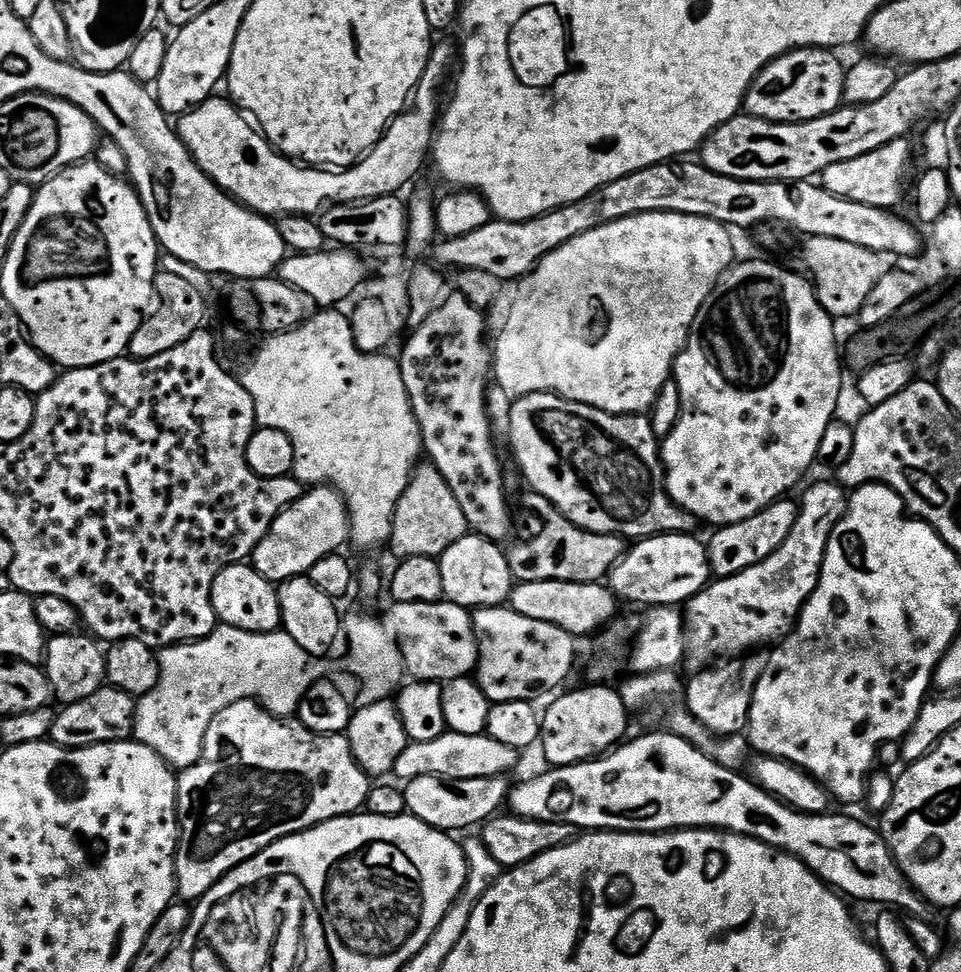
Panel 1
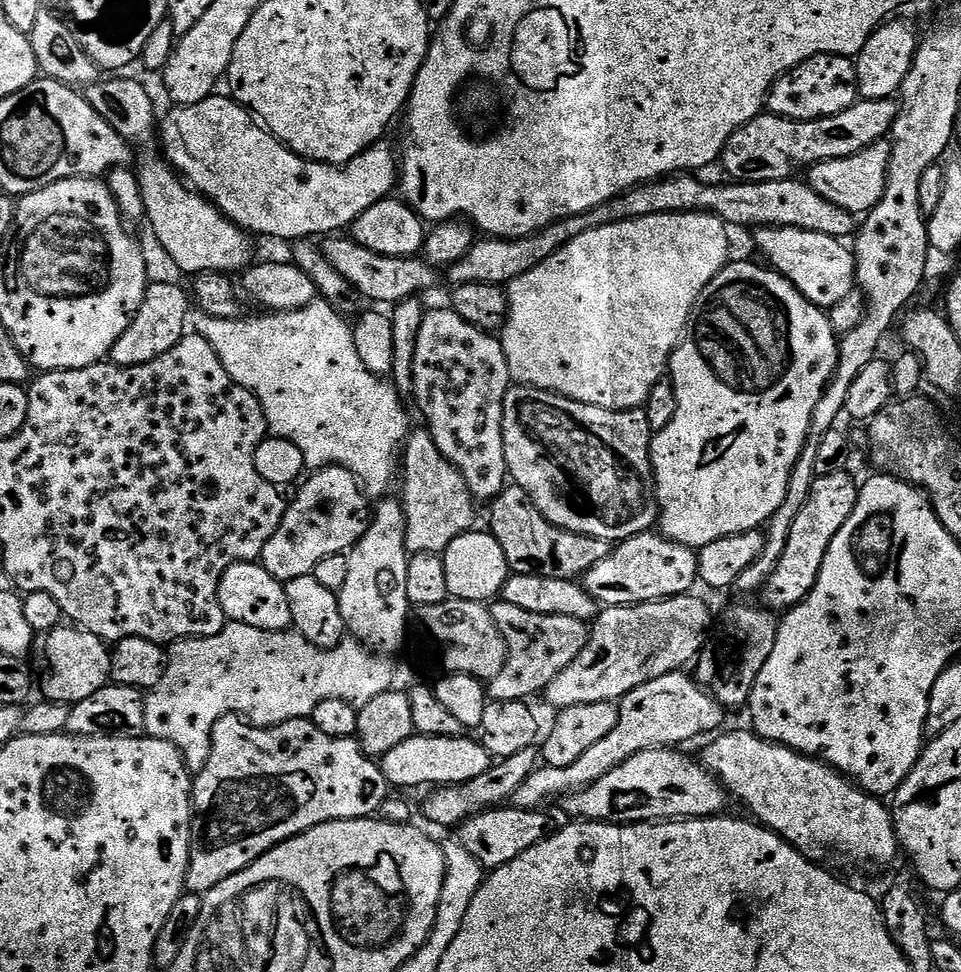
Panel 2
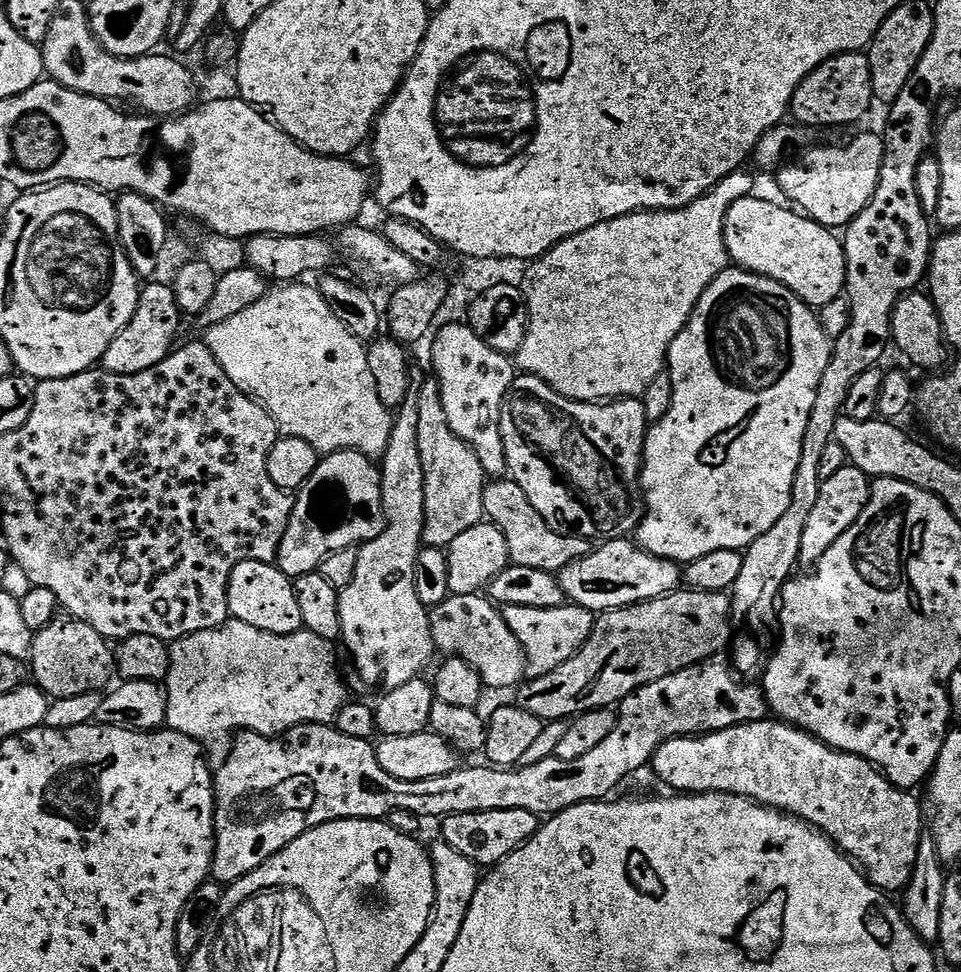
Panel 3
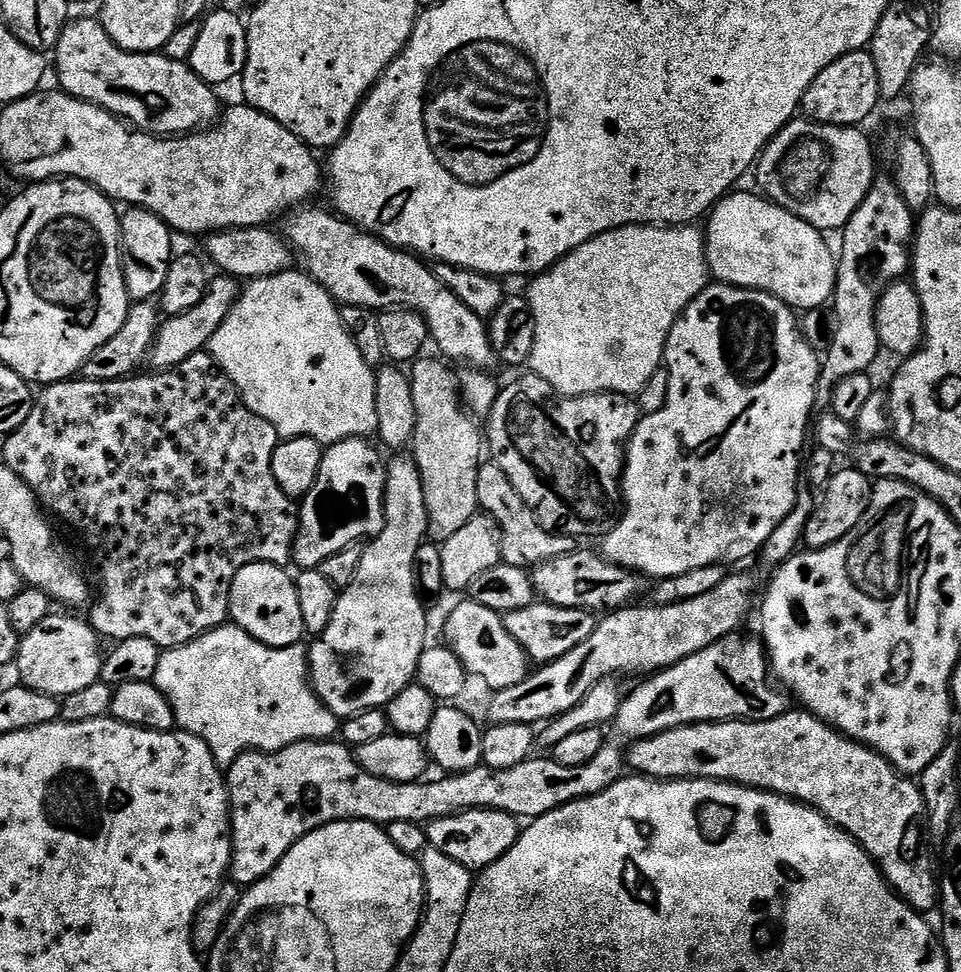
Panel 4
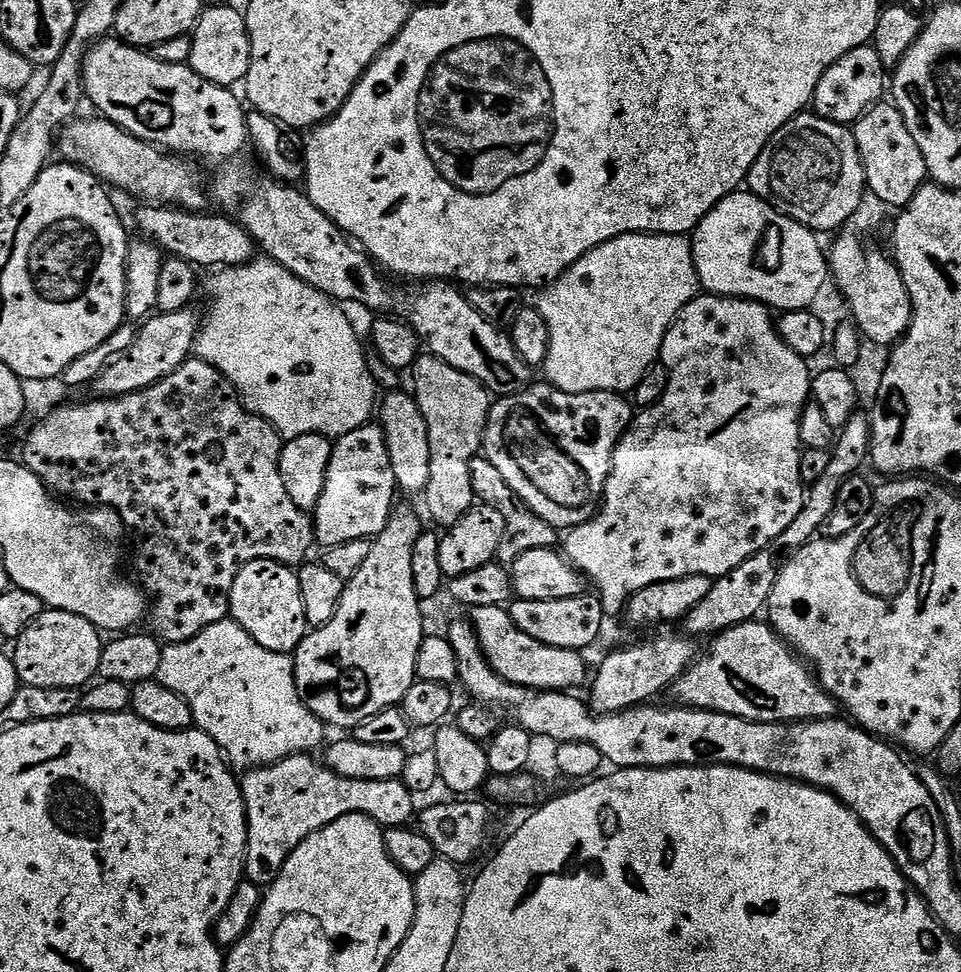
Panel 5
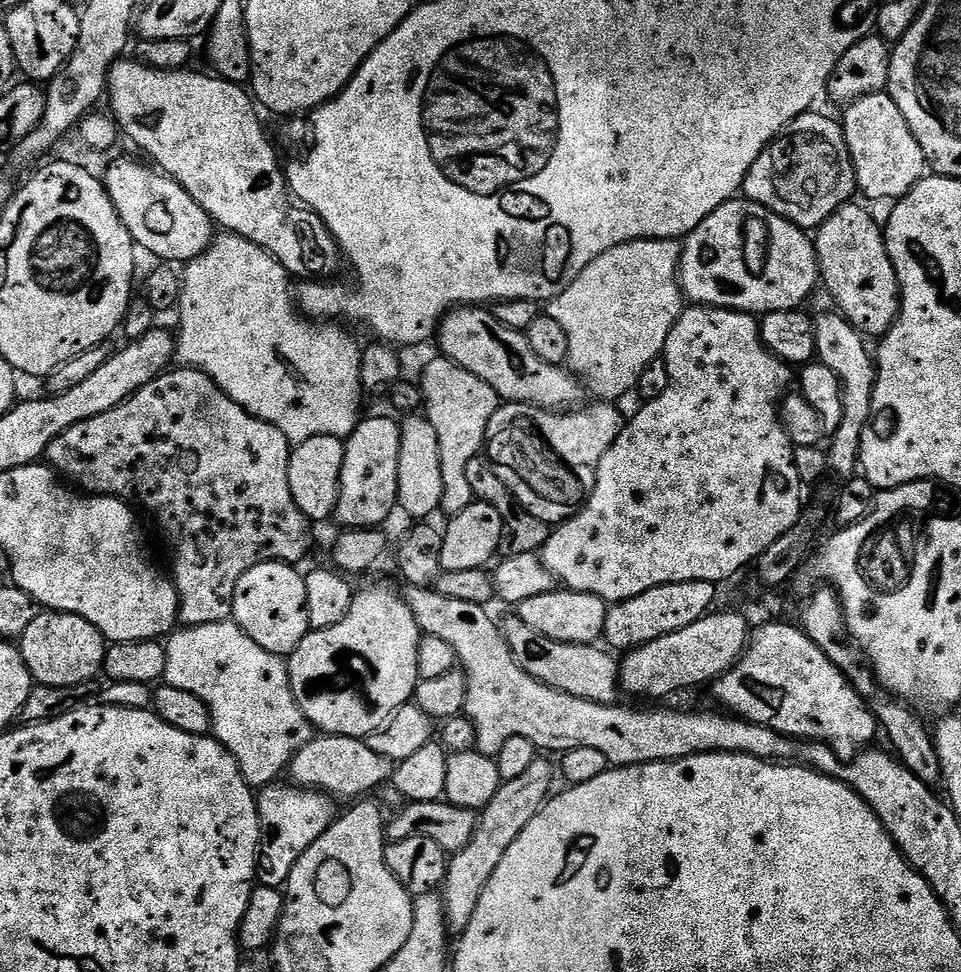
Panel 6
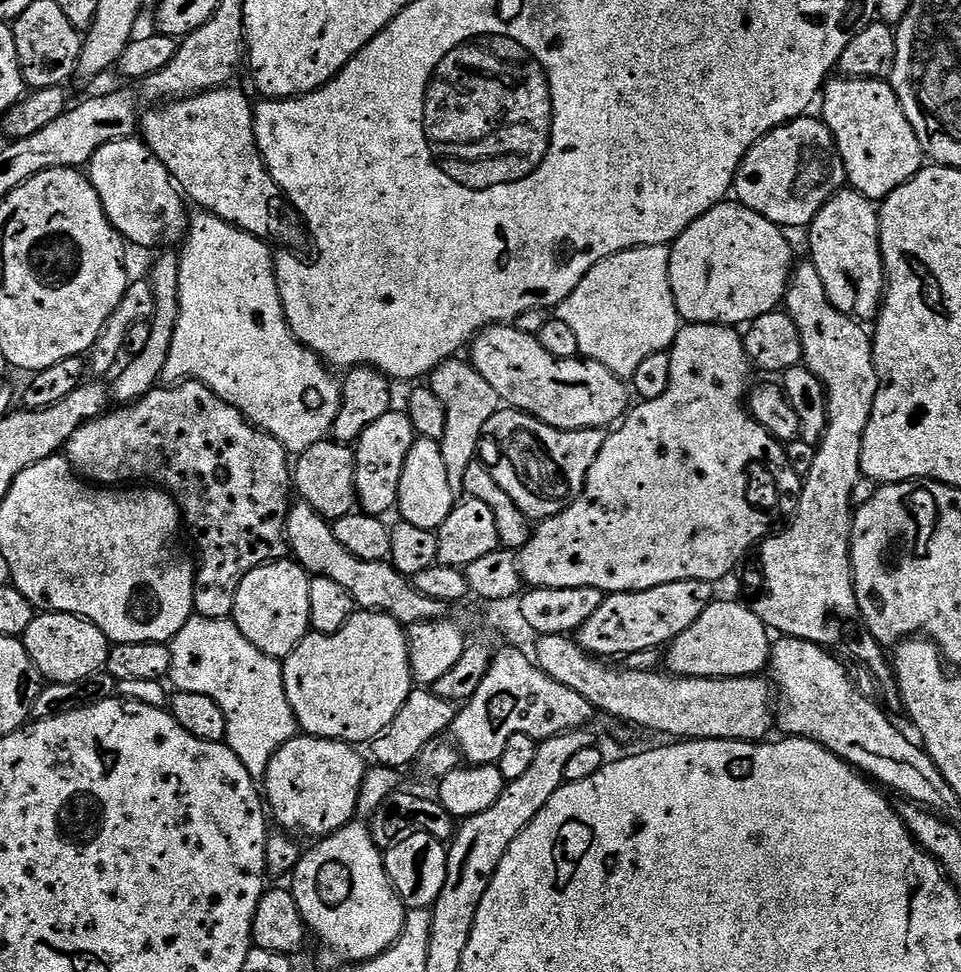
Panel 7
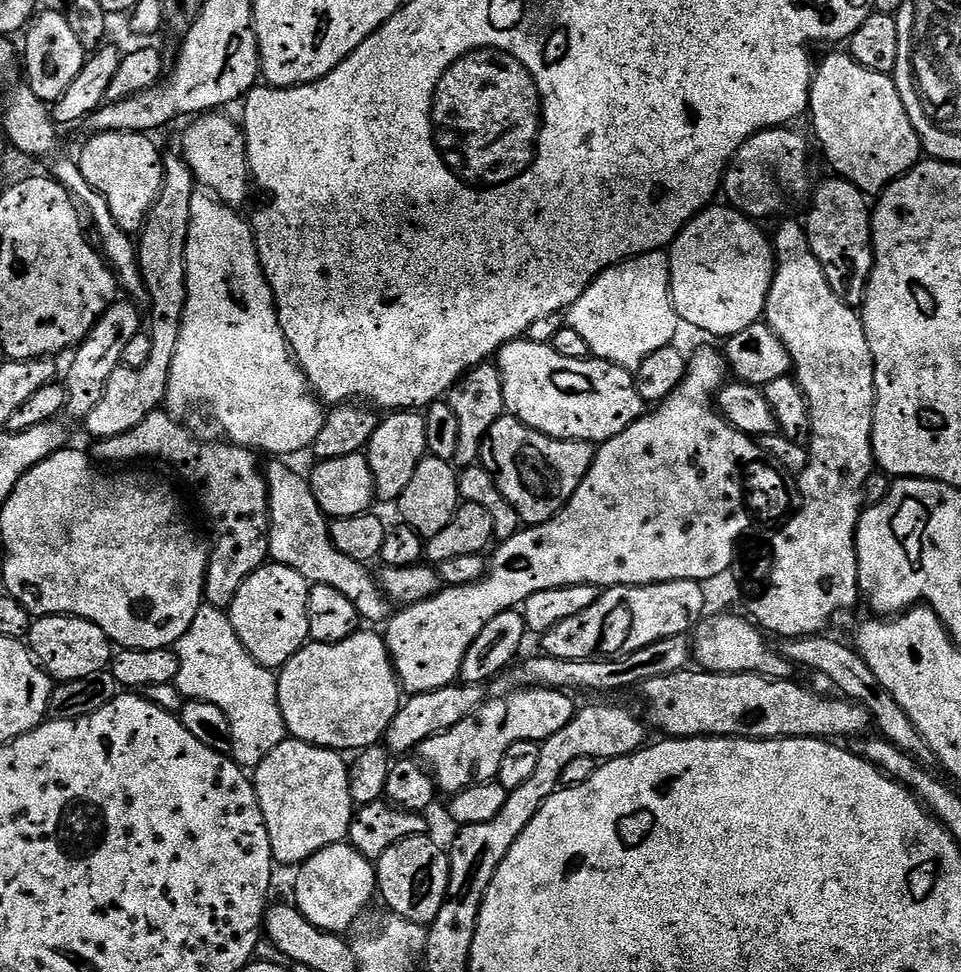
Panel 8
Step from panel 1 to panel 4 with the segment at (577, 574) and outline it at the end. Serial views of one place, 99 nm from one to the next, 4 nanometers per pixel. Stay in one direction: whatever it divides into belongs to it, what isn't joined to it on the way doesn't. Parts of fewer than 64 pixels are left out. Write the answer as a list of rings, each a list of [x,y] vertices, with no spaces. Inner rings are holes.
[[[494,462],[481,463],[478,470],[478,502],[479,511],[498,522],[500,558],[503,563],[528,570],[537,564],[545,564],[548,560],[577,551],[577,537],[547,532],[536,520],[530,506],[522,502],[522,494],[514,490],[510,478],[506,478],[506,474]]]

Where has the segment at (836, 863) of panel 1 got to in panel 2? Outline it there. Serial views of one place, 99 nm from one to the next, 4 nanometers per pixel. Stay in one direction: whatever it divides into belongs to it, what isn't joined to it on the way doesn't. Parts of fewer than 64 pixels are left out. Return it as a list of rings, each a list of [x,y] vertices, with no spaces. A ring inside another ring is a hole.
[[[651,748],[642,754],[634,754],[622,766],[610,770],[606,778],[598,778],[582,792],[574,792],[563,801],[569,817],[585,820],[603,820],[606,824],[643,824],[645,822],[663,822],[681,818],[699,818],[701,816],[719,816],[730,801],[729,793],[723,784],[704,767],[699,759],[691,760],[683,756],[683,751],[671,748]]]

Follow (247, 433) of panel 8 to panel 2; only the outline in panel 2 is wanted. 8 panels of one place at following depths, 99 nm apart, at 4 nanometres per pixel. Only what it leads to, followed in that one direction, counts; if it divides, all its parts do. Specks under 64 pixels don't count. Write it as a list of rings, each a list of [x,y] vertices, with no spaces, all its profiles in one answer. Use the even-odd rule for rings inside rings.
[[[317,298],[295,312],[264,315],[268,316],[227,320],[200,314],[197,320],[195,317],[194,332],[210,342],[214,354],[218,354],[222,366],[226,366],[226,374],[230,374],[238,386],[250,390],[250,394],[258,398],[266,414],[269,433],[294,442],[294,446],[302,450],[305,469],[345,468],[355,474],[365,497],[383,497],[387,493],[384,491],[392,484],[392,475],[395,472],[397,475],[398,461],[410,431],[405,401],[395,384],[370,374],[370,370],[362,366],[362,358],[358,358],[358,346],[354,346],[352,341],[350,324],[327,300]]]

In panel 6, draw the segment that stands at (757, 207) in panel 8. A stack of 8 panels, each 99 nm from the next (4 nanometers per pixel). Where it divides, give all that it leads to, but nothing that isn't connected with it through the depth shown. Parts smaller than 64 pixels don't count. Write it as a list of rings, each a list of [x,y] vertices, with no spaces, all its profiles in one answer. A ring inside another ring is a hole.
[[[816,110],[805,112],[758,154],[746,174],[742,192],[747,199],[802,229],[819,229],[858,192],[843,127],[828,116],[819,116]]]

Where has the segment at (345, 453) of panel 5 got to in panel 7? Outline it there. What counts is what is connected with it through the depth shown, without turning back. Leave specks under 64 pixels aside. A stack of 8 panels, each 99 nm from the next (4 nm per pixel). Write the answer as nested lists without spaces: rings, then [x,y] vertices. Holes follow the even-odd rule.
[[[393,410],[382,414],[382,418],[378,418],[370,430],[356,439],[356,499],[359,507],[368,515],[384,518],[388,511],[396,508],[402,466],[406,466],[406,454],[410,454],[410,446],[414,446],[417,438],[407,411]]]

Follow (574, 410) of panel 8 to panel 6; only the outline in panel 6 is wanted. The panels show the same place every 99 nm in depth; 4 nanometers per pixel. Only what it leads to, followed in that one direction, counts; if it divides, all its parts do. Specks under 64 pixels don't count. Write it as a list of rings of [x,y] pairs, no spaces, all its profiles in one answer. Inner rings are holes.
[[[453,307],[440,321],[439,340],[444,351],[441,353],[447,359],[482,378],[486,386],[500,395],[501,401],[532,404],[535,408],[549,410],[568,410],[585,399],[581,381],[567,367],[542,362],[542,358],[530,350],[530,342],[524,332],[502,326],[495,314],[483,307]]]

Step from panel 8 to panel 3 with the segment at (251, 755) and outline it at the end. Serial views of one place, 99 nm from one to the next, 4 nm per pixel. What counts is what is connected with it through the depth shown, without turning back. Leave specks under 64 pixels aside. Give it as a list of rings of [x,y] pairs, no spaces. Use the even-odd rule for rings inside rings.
[[[231,618],[216,628],[184,636],[170,648],[172,664],[168,667],[166,681],[167,727],[197,740],[206,753],[208,767],[215,770],[226,766],[234,734],[257,732],[263,736],[281,736],[294,726],[332,724],[346,703],[344,684],[340,681],[332,648],[329,641],[307,630],[285,636],[270,634],[258,630],[258,626],[246,626],[246,622]]]

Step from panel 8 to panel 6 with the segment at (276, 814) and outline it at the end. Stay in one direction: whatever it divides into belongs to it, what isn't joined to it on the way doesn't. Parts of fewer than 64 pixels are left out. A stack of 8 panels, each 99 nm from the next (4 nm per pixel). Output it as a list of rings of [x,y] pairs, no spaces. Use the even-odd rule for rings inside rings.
[[[320,734],[296,752],[290,765],[290,776],[291,772],[290,780],[293,785],[319,790],[341,801],[344,799],[352,802],[357,798],[367,797],[379,784],[386,783],[388,775],[391,772],[393,775],[394,764],[382,754],[374,754],[374,750],[370,750],[363,739]]]

